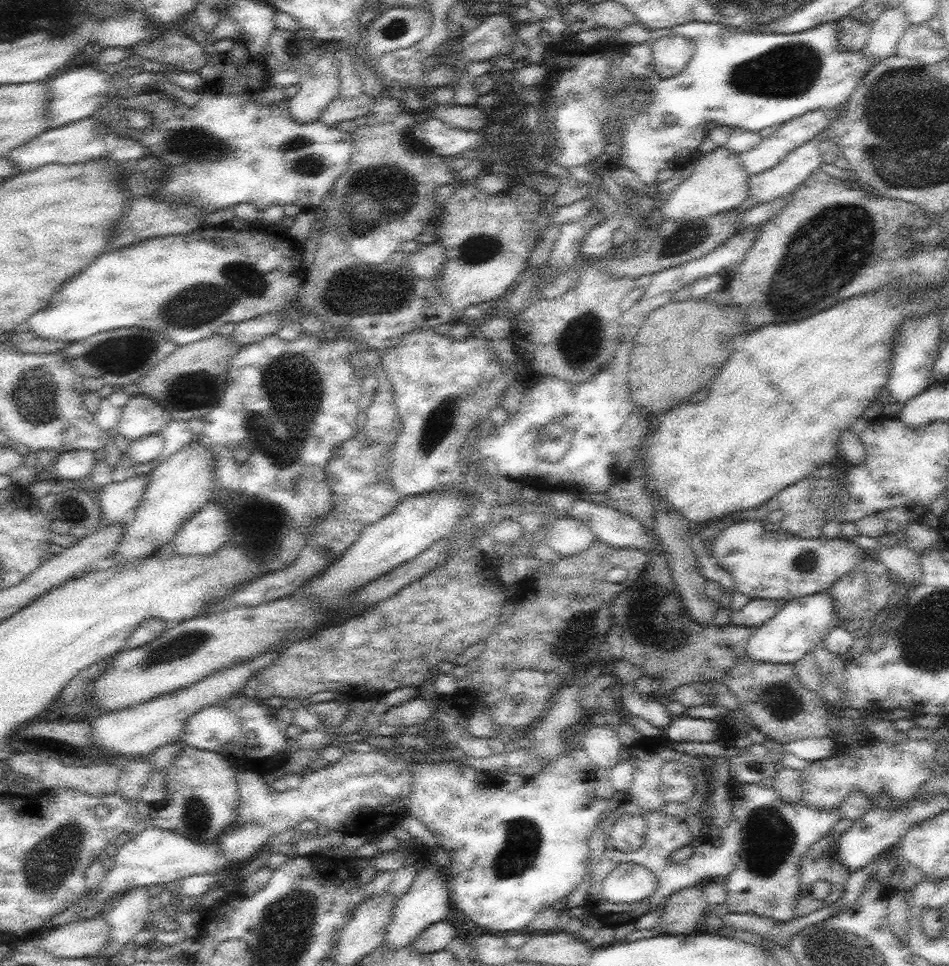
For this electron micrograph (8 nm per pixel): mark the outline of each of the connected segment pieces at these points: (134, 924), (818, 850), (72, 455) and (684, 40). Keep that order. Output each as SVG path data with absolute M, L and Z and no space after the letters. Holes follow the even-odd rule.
M148 887L128 888L121 899L105 913L115 933L115 948L122 948L134 935L145 928L155 902L148 895Z
M832 831L820 838L803 854L801 862L800 894L796 900L794 918L800 918L820 908L836 903L848 890L850 869L836 855L833 855L833 844L836 837ZM817 880L831 884L830 894L825 899L816 899L812 895L812 884Z
M91 450L66 451L59 453L48 473L59 480L78 481L85 476L88 478L96 463L95 453Z
M684 35L659 38L653 44L652 60L660 78L680 74L692 60L695 44Z

